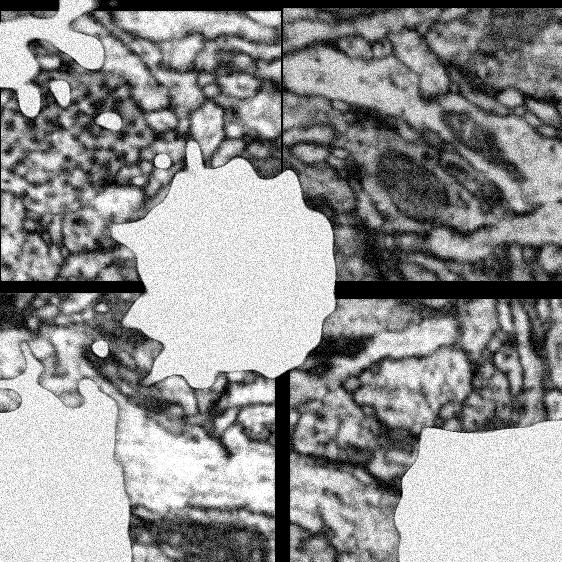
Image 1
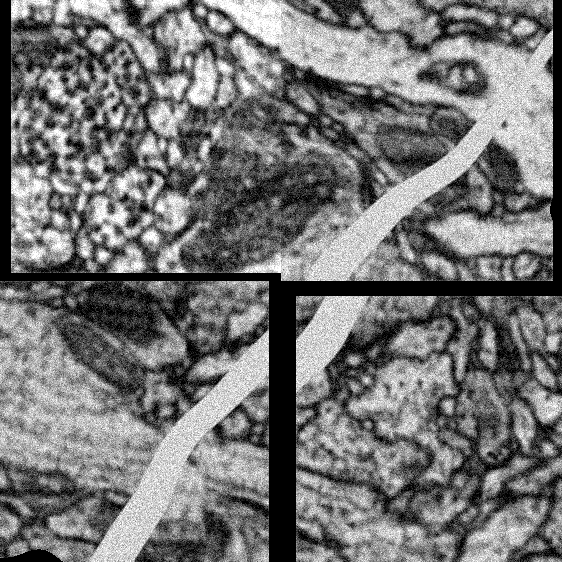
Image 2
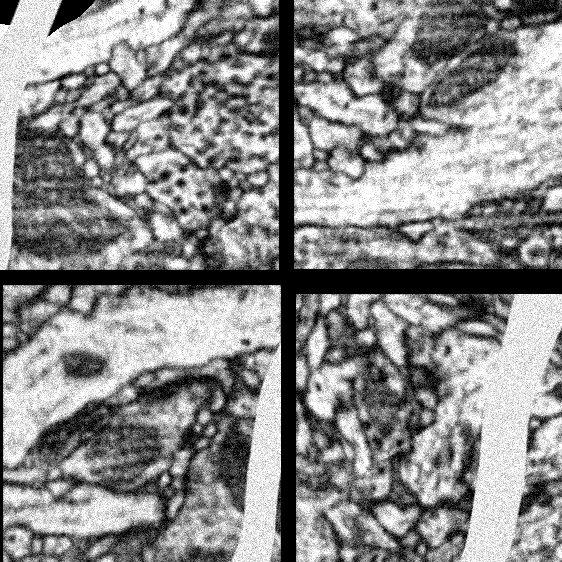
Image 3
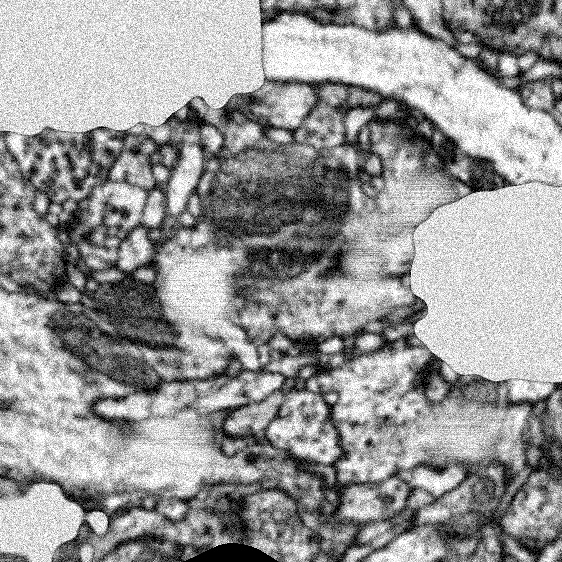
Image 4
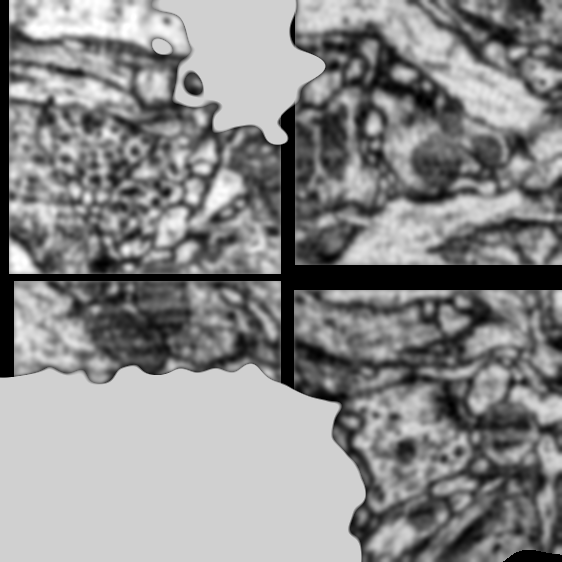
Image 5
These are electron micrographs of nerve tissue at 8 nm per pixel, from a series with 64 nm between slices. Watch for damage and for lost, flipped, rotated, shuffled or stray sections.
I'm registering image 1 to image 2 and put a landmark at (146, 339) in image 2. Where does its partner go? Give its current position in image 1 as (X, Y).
(151, 349)

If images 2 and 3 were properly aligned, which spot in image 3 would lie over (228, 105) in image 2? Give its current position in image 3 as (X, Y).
(64, 137)

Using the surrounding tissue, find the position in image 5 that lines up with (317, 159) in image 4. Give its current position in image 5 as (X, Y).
(319, 120)

